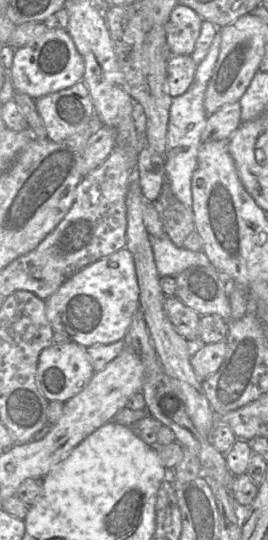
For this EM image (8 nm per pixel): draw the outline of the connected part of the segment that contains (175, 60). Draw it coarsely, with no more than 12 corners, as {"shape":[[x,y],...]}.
{"shape":[[171,55],[168,94],[192,85],[197,64],[191,55]]}

